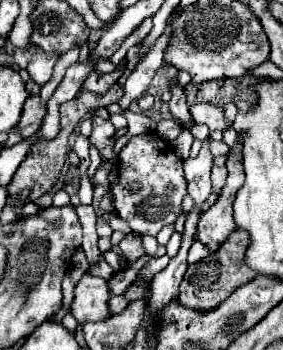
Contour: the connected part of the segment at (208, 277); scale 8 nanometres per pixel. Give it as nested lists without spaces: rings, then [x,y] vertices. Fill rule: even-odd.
[[[236,231],[230,235],[230,239],[212,255],[208,255],[206,259],[202,259],[196,265],[190,265],[184,281],[180,285],[180,303],[188,309],[198,309],[198,311],[210,311],[216,309],[226,297],[230,297],[230,293],[234,289],[238,289],[240,285],[246,285],[248,281],[252,281],[258,273],[254,273],[244,257],[246,257],[246,245],[248,245],[248,237],[242,231]]]

